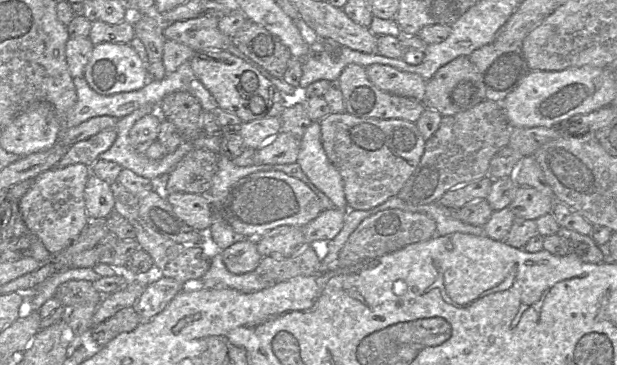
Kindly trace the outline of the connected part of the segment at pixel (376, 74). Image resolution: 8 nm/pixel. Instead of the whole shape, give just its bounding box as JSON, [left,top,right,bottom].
[366,64,426,102]

